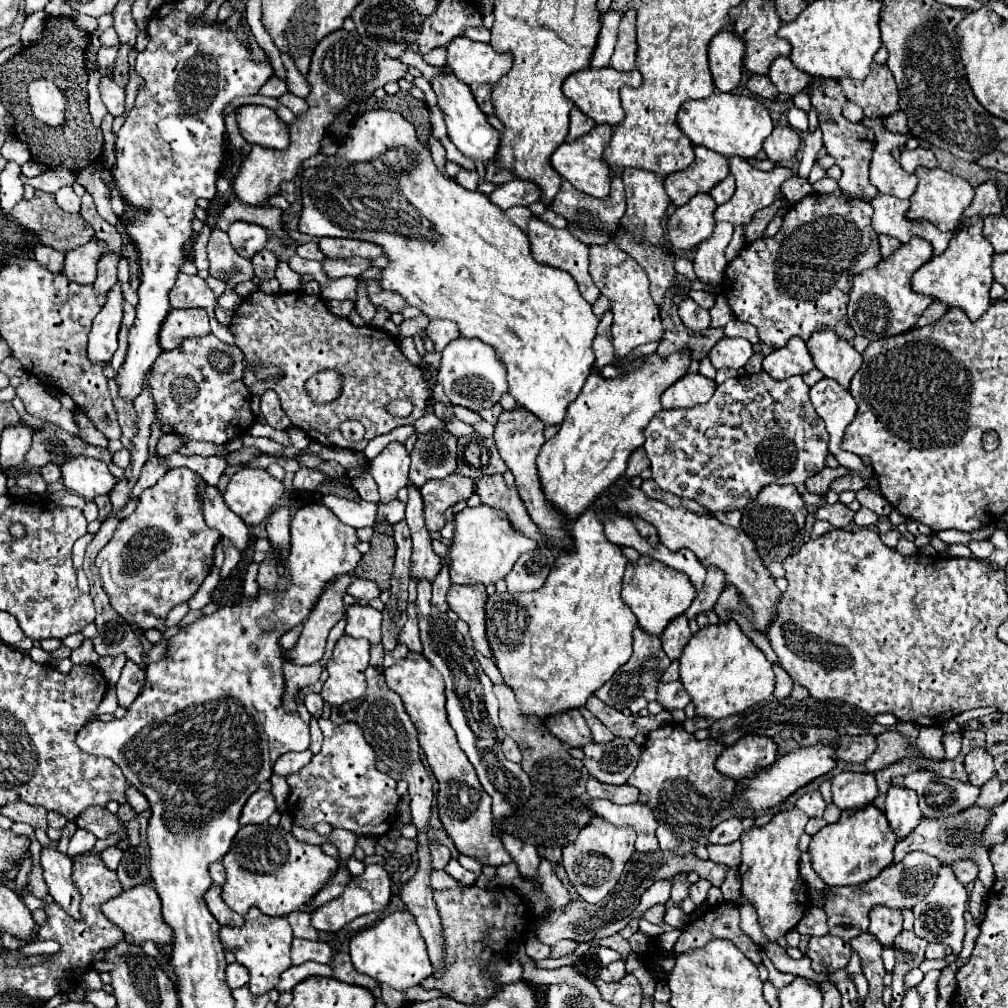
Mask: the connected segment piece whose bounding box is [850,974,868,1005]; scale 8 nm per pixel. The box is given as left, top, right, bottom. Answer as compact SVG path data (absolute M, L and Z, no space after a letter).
M851 974L850 978L852 978L852 982L854 982L856 986L858 1001L860 1005L862 1005L868 994L868 982L863 974Z

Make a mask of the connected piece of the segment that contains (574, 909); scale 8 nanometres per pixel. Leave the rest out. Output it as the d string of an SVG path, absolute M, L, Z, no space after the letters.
M660 850L656 854L660 854L660 856L654 856L654 854L634 854L632 860L626 862L626 868L624 868L618 884L614 886L614 892L610 892L610 896L606 896L598 904L586 904L586 900L572 900L564 908L554 910L552 914L548 914L542 920L542 924L536 930L532 930L532 932L538 936L538 940L542 940L548 946L554 946L558 940L564 940L564 938L584 942L584 940L594 938L594 932L598 928L630 916L636 910L642 892L648 886L652 886L656 880L660 880L660 878L670 878L670 876L674 876L678 872L696 872L700 878L706 878L708 882L712 882L712 886L722 886L722 882L726 878L726 872L730 870L726 864L716 864L712 860L700 860L694 854L680 856L680 854L664 852L664 850Z

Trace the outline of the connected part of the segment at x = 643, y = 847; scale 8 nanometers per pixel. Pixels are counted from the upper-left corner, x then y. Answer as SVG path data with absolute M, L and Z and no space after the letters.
M588 800L588 808L596 814L602 814L608 822L616 824L630 824L634 826L638 840L636 840L636 852L656 852L658 840L656 840L656 818L652 810L646 804L630 804L630 806L616 806L610 800Z

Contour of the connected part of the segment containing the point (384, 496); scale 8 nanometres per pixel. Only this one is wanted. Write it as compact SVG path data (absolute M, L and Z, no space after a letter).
M390 442L370 462L370 474L374 476L380 490L380 502L396 500L398 490L408 484L408 470L410 470L410 456L404 444L400 442Z

